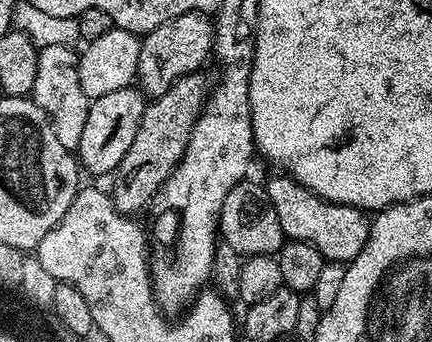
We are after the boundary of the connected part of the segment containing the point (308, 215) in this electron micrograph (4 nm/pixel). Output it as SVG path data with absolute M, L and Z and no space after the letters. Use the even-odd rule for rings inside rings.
M284 172L274 175L270 182L264 183L264 187L275 208L275 216L279 216L279 228L283 228L286 239L315 244L326 262L348 264L355 256L359 256L359 252L363 252L363 244L367 244L369 239L371 221L366 211L338 202L328 202Z

